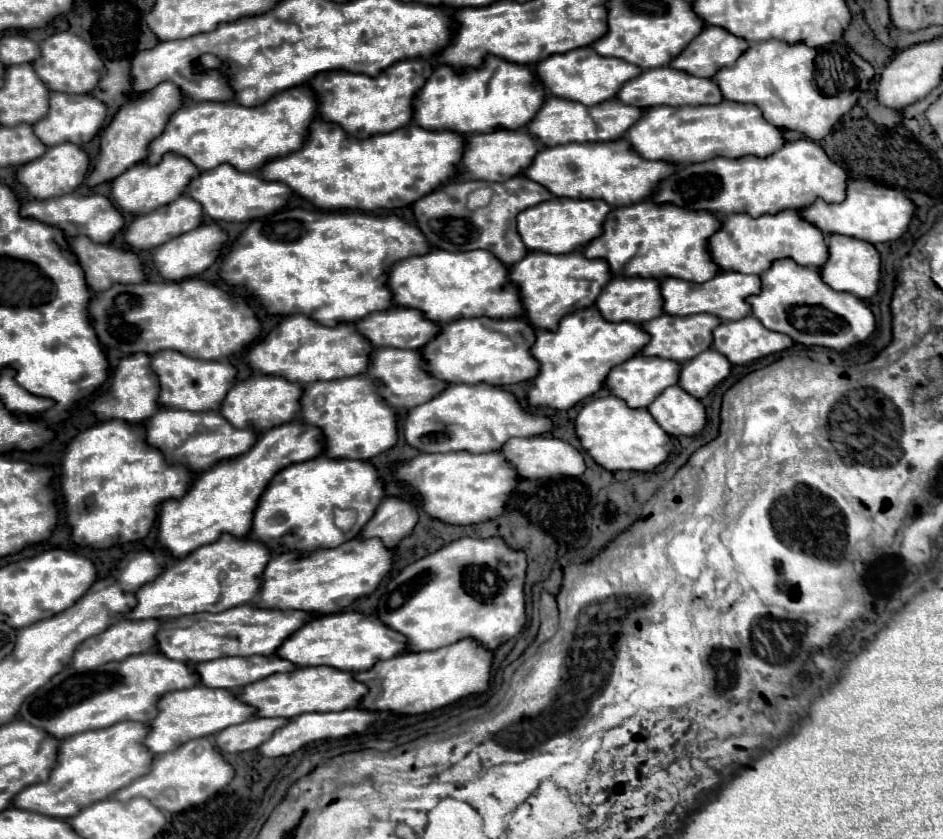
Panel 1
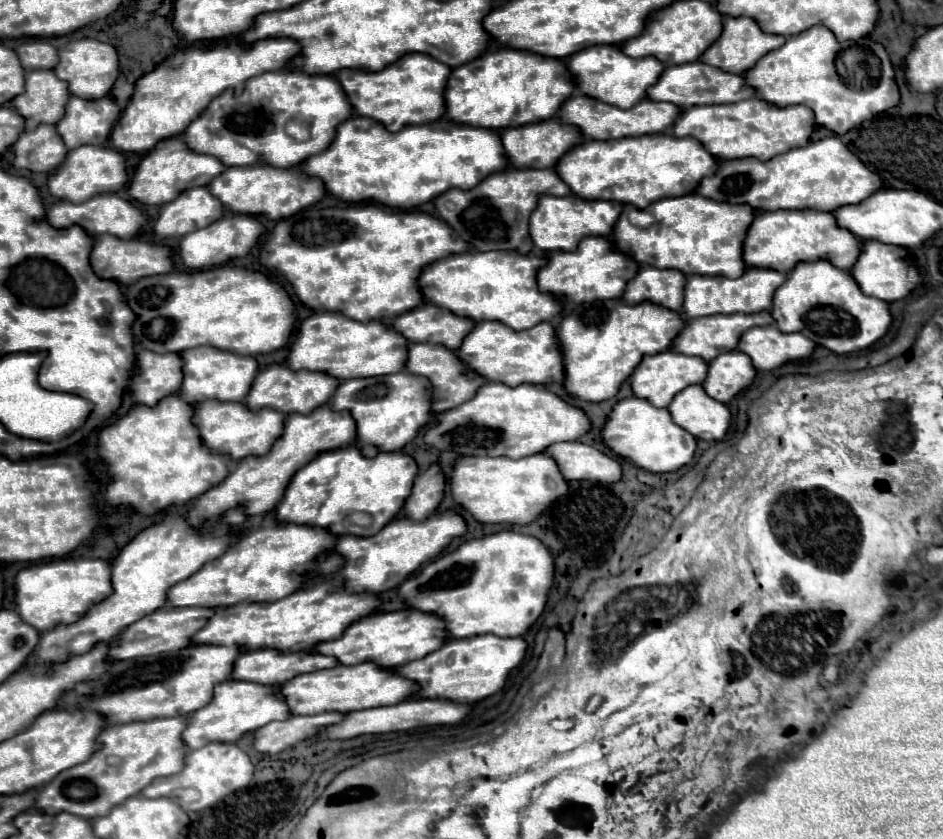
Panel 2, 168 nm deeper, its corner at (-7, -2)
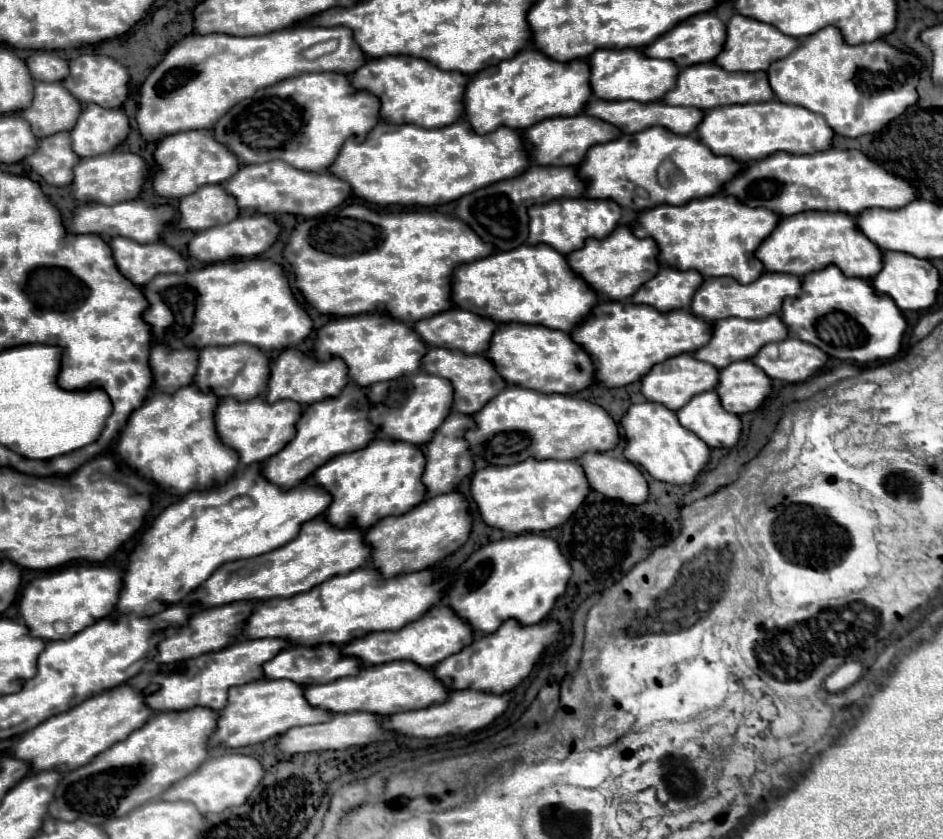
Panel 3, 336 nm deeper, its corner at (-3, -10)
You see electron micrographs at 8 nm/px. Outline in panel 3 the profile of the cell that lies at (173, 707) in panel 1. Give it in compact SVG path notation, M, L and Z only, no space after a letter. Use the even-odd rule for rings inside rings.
M257 680L229 690L229 704L221 710L217 730L211 736L211 744L225 744L229 748L241 748L249 744L265 742L295 726L319 724L331 720L331 712L319 710L305 700L305 686L291 680Z

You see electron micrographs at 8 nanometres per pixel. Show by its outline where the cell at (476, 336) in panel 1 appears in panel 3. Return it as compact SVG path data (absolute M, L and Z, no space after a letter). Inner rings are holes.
M501 324L493 334L485 356L493 360L497 372L509 384L519 384L543 394L577 394L595 384L591 356L573 342L571 334L541 324Z

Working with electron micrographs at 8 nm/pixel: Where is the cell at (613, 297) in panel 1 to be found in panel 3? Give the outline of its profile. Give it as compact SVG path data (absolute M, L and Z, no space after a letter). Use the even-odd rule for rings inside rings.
M663 266L649 282L645 282L635 294L635 304L649 304L659 312L671 312L677 308L687 308L695 286L703 282L703 276L697 270L667 270Z

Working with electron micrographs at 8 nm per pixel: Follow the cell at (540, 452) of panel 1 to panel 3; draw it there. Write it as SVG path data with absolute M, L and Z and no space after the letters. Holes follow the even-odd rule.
M585 454L577 462L585 468L595 492L607 498L619 498L627 504L639 504L649 498L649 484L633 462L607 454Z

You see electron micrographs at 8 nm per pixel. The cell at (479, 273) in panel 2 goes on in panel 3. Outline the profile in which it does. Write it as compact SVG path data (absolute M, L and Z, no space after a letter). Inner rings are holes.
M517 246L515 250L495 252L487 258L461 264L453 276L455 306L489 316L495 322L543 324L553 330L571 332L579 322L587 320L599 296L589 284L571 270L563 254L555 254L551 246Z

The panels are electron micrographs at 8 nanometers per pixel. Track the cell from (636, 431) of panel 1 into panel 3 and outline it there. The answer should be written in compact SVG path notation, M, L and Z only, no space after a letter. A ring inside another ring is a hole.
M633 404L623 416L621 424L627 436L625 458L641 464L655 480L669 484L693 484L699 472L709 464L711 448L697 434L683 428L677 414L667 410L663 404Z

